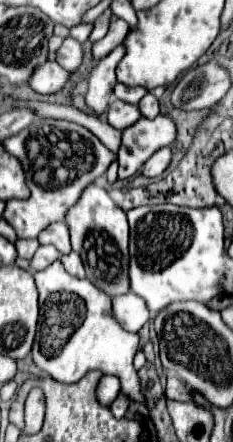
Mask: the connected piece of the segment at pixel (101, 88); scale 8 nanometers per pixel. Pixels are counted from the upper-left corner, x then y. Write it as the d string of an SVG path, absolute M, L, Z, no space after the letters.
M117 46L105 60L101 60L89 74L89 90L85 96L87 106L93 114L101 116L111 100L113 86L115 86L115 66L121 60L121 46Z

